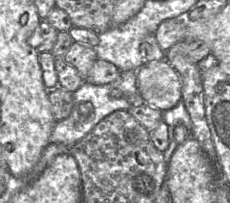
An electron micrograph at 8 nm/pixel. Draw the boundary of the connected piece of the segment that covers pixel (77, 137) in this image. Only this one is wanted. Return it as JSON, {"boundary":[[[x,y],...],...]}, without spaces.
{"boundary":[[[84,82],[73,93],[73,109],[62,121],[56,122],[50,135],[50,144],[71,149],[81,141],[102,119],[118,110],[132,106],[125,98],[111,98],[111,85],[95,85]]]}

